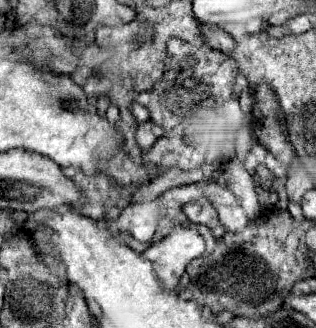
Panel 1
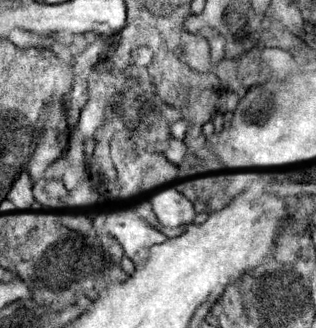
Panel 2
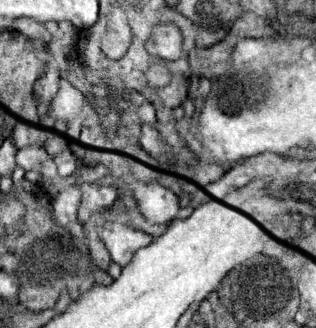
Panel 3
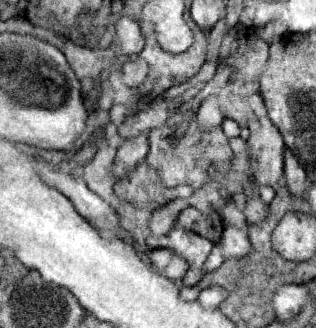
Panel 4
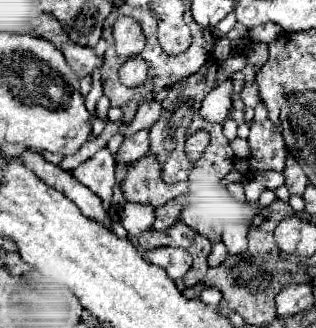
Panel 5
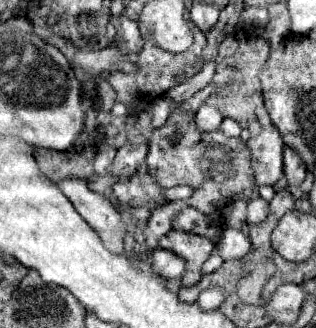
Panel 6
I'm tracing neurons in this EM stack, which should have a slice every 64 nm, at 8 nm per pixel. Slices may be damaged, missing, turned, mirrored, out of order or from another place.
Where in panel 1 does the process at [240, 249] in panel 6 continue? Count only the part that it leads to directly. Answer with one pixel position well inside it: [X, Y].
[232, 214]

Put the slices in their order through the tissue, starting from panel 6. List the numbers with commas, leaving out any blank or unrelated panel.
6, 4, 5, 3, 2, 1

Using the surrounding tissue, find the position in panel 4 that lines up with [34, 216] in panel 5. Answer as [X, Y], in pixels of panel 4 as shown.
[34, 216]

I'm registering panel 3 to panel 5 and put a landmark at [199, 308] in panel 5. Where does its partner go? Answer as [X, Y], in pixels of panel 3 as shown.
[96, 294]

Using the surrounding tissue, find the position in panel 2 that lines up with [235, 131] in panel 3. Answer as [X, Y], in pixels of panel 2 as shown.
[266, 140]

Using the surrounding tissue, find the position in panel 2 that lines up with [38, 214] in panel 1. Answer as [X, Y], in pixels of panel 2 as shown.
[273, 200]

